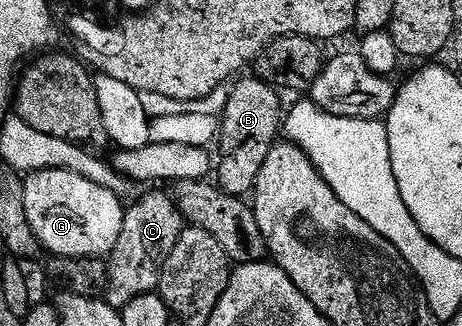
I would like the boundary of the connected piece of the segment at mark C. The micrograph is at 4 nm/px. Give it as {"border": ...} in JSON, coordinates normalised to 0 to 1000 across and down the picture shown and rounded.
{"border":[[[327,580],[294,635],[277,632],[266,666],[262,727],[247,770],[229,798],[232,899],[227,923],[236,939],[262,948],[307,905],[329,902],[344,877],[344,844],[353,831],[374,752],[400,706],[396,656],[381,635],[377,607],[359,583]]]}

